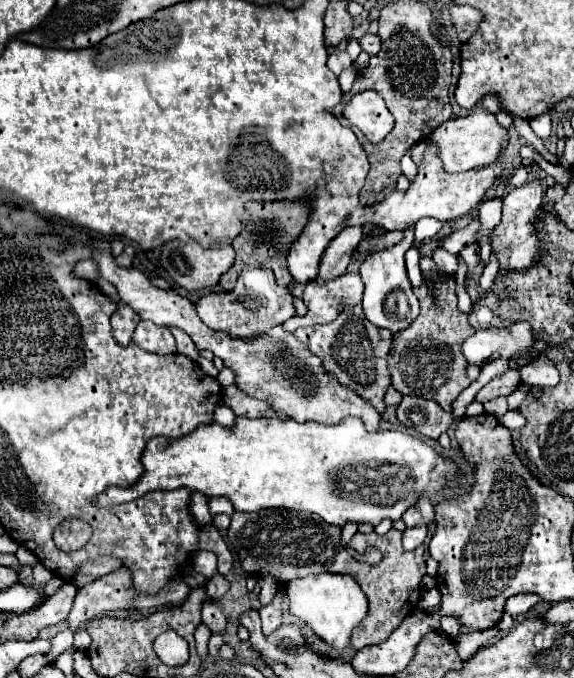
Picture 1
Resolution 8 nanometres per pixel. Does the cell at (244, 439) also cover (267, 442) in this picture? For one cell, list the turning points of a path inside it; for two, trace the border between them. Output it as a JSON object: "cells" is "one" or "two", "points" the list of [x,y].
{"cells":"one","points":[[252,449]]}

